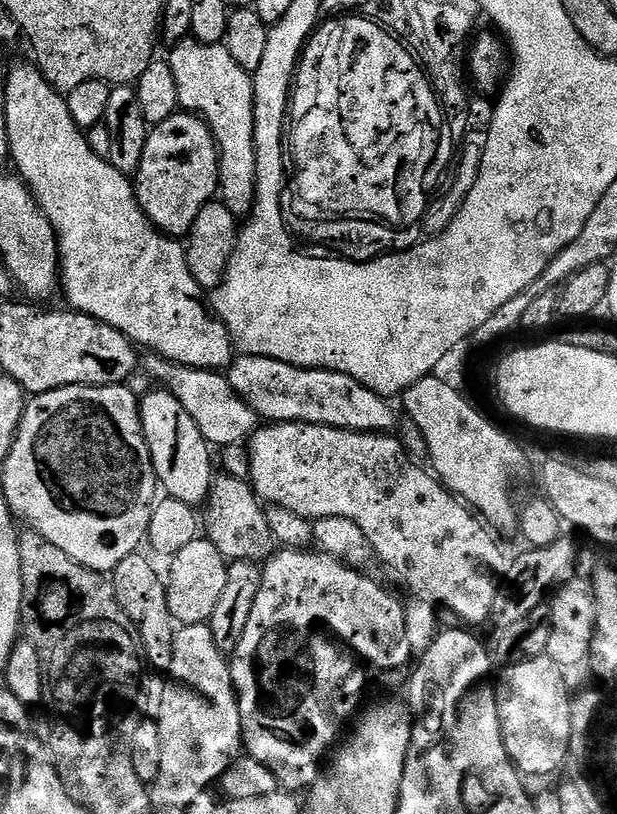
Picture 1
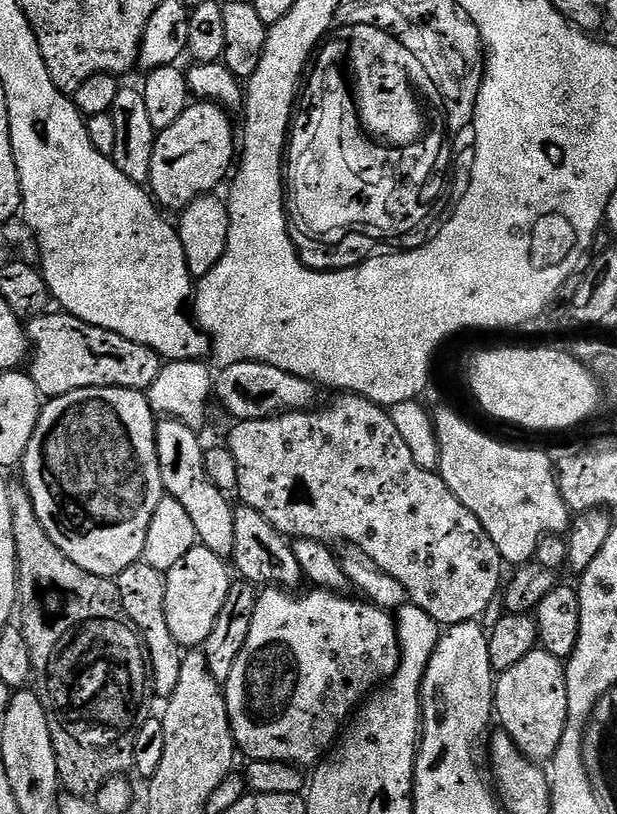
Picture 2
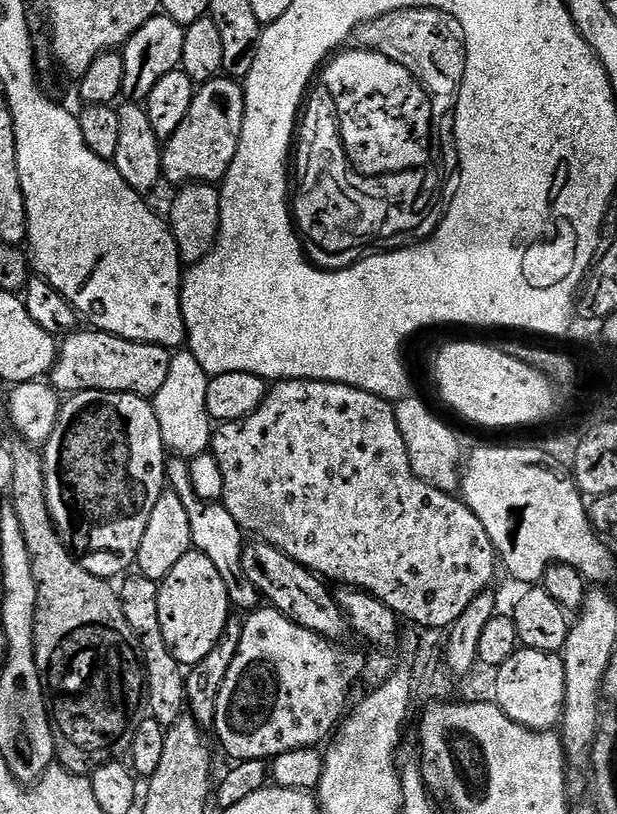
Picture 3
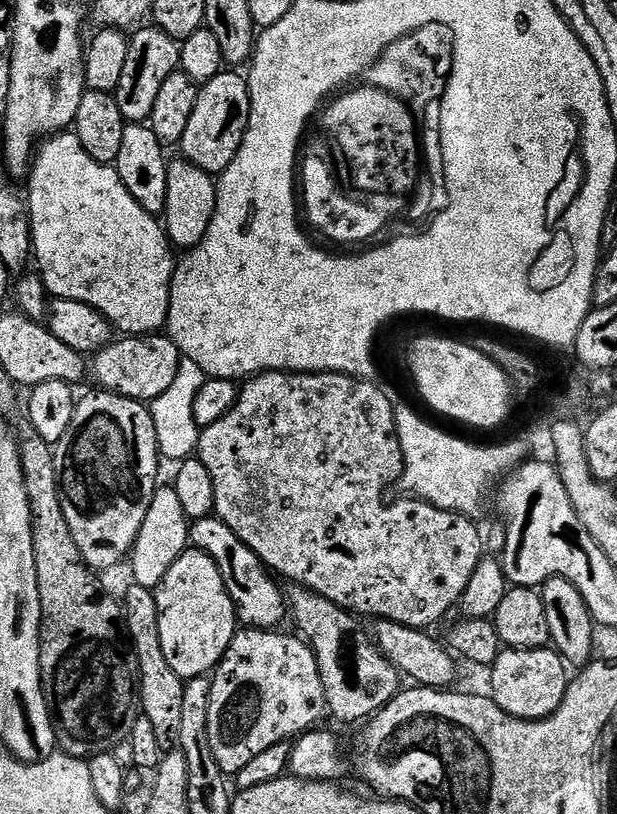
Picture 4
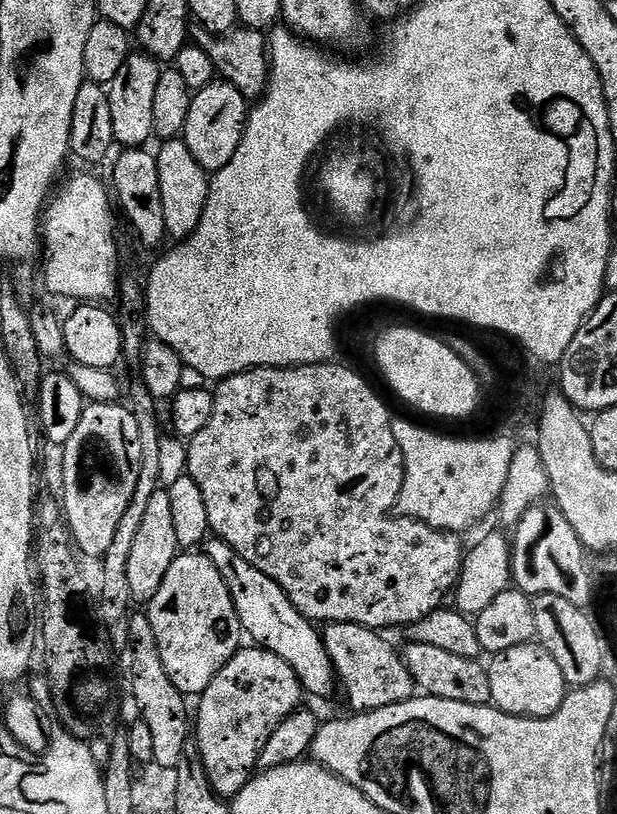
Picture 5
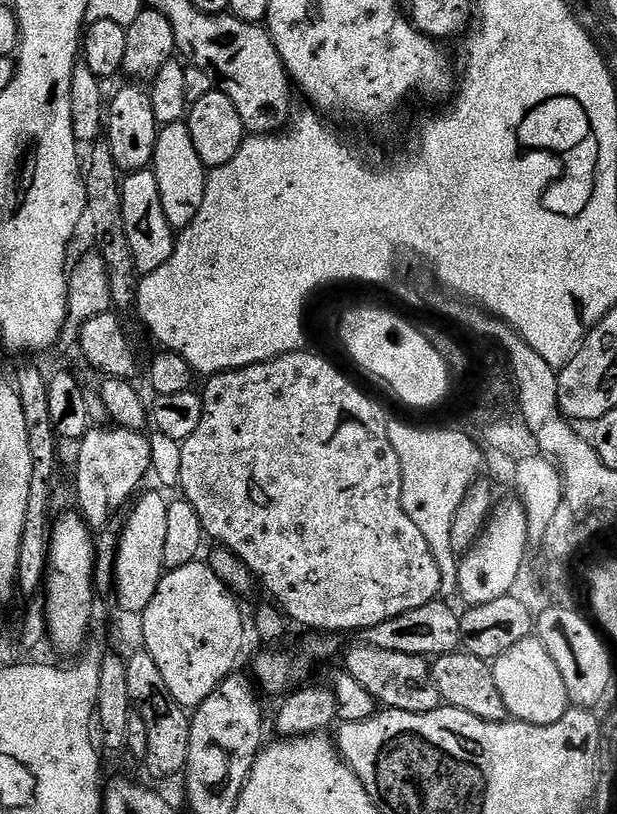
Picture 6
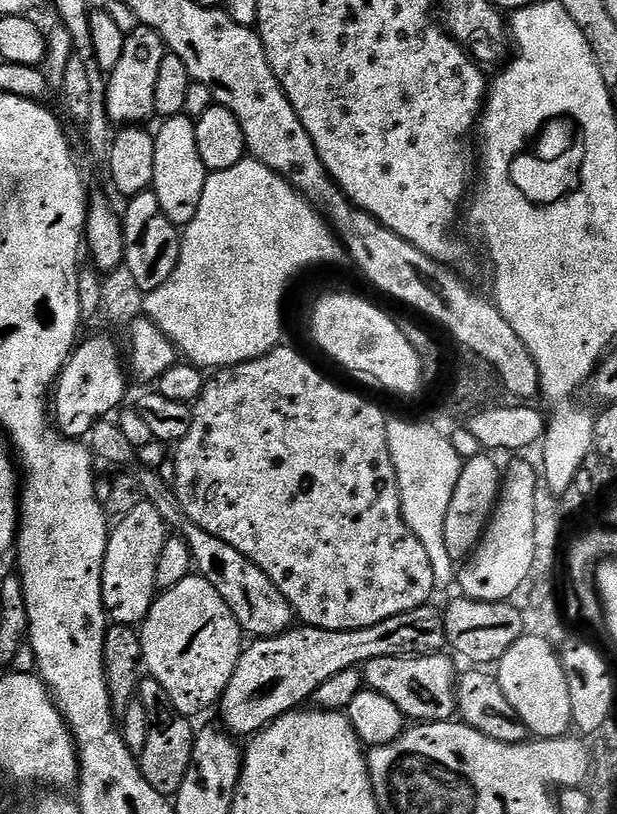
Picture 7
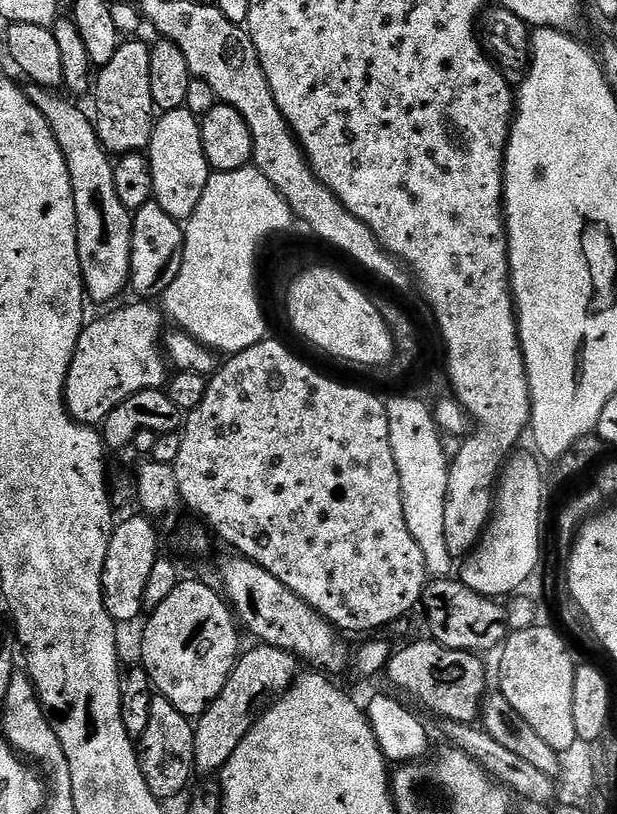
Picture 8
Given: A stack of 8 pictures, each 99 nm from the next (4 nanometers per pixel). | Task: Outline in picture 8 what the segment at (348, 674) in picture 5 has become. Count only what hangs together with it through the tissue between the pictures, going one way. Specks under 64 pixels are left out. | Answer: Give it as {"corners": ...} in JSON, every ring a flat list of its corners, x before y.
{"corners":[[425,638,417,644,406,645,401,652,400,649,393,651,388,659,386,676,392,679,394,687,405,692,405,697,413,696,422,707,429,708,439,718,475,725,490,688,480,660,483,659,477,653,450,650,431,638]]}

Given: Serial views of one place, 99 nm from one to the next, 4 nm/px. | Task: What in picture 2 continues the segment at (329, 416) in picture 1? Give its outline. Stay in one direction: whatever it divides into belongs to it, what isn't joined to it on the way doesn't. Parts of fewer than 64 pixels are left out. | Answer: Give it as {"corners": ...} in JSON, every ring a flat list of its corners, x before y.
{"corners":[[238,362,234,366,223,366,219,371,214,376,215,403,217,400,236,422,265,420,284,412,306,412,317,403,317,385,311,380,286,374,286,370,278,370,278,366,266,366,262,362]]}

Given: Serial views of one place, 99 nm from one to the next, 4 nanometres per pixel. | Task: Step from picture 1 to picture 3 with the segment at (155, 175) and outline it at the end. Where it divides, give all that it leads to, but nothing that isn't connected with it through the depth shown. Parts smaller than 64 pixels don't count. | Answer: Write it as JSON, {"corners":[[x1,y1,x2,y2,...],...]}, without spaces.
{"corners":[[217,78,199,85,194,102,182,126,174,130,169,140,163,141,160,166,165,181,185,184,211,184,223,181,230,162,238,154,238,142,242,138,244,121,244,85,231,78]]}

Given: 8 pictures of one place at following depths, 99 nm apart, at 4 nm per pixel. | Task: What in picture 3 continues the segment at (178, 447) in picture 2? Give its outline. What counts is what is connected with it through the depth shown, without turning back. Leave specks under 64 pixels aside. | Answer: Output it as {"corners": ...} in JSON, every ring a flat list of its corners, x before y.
{"corners":[[172,458,166,464,166,484,171,491,182,498,182,506,186,506,186,514,190,514,190,534,192,535,192,547,197,552,206,554,218,574,222,574,222,582,226,582,228,599,231,607,252,610,257,607,258,593,254,582,246,578,246,570,242,570,242,554,246,543,246,534,234,522,230,510,226,510,223,503,215,500,203,500,194,494,194,485,190,483,190,466,187,459]]}

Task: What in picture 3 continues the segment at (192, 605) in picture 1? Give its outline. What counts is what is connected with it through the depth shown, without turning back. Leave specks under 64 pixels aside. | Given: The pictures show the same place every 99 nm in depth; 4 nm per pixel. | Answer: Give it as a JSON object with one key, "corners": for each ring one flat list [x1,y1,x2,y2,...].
{"corners":[[193,550,178,561,159,585,158,622,162,622,162,638,166,638,170,654,185,666,202,662,202,658,214,650,230,619,230,601,222,574,218,574,206,554]]}

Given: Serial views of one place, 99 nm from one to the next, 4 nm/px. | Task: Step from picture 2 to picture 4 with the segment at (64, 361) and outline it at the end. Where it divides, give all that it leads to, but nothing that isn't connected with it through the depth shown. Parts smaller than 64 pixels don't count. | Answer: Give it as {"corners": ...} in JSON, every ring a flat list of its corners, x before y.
{"corners":[[167,334,129,336,113,339,90,360,90,374,105,392,113,392,131,400,151,402,164,394,177,377,182,357,176,343]]}

